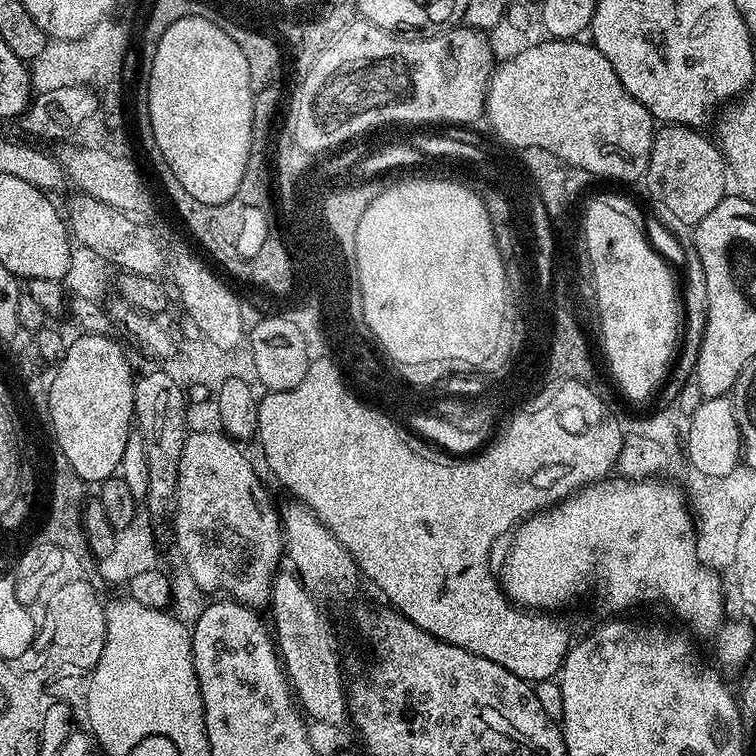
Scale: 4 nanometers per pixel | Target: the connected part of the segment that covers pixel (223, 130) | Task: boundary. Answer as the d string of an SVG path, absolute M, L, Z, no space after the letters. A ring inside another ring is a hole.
M183 16L158 38L158 46L150 54L152 65L146 72L148 83L148 116L156 124L158 150L163 151L166 166L182 182L186 194L198 202L221 204L238 190L238 182L249 171L248 152L252 142L252 124L248 121L250 107L250 66L242 46L207 16Z

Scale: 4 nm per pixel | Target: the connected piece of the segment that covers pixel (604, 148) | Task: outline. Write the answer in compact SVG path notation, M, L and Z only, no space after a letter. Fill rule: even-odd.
M545 38L540 44L495 65L488 83L484 116L504 144L518 150L540 149L556 154L560 162L589 177L605 176L608 180L643 181L650 162L654 135L652 115L618 82L614 66L606 62L595 44L583 39Z

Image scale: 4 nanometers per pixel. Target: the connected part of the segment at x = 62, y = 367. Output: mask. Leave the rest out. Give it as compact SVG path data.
M77 335L77 340L67 345L62 357L55 365L56 373L47 385L49 414L52 419L53 434L61 447L66 461L74 473L85 482L99 482L117 475L125 453L127 436L134 429L134 386L132 364L128 356L115 344L112 336Z

